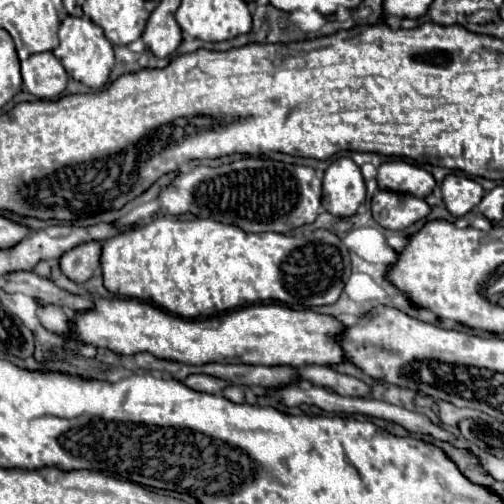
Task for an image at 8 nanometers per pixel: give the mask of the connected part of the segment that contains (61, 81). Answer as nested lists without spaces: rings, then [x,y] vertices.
[[[35,53],[21,63],[23,87],[39,99],[57,97],[67,85],[67,73],[53,53]]]

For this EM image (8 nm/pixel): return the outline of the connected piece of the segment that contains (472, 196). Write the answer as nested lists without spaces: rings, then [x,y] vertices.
[[[447,175],[445,181],[441,183],[441,193],[443,193],[443,203],[447,205],[449,213],[453,217],[463,217],[483,199],[485,191],[471,177]]]

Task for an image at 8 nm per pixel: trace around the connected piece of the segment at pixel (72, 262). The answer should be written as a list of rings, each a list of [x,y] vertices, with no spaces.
[[[83,243],[79,245],[79,249],[71,249],[71,253],[63,253],[63,257],[59,257],[59,269],[67,279],[75,283],[85,283],[99,267],[99,255],[99,243]]]

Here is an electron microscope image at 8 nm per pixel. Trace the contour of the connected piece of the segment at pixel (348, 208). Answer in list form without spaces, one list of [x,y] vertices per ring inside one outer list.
[[[339,157],[323,177],[321,205],[335,217],[353,217],[365,201],[365,179],[349,157]]]

